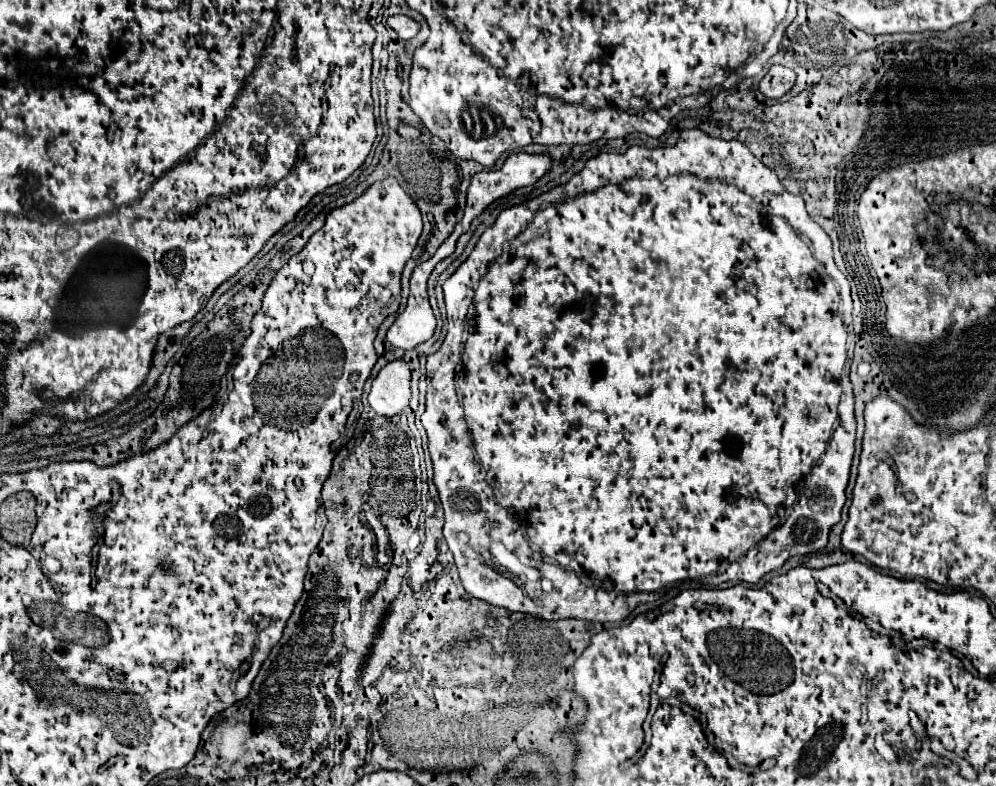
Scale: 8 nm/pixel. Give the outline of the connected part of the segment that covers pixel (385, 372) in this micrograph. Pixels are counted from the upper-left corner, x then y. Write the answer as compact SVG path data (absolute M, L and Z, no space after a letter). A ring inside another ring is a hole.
M392 360L374 378L368 402L376 414L394 416L408 406L410 396L410 368L404 360Z

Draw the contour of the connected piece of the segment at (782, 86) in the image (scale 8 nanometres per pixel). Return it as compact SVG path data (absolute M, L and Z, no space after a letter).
M772 66L760 80L760 92L766 98L782 98L796 82L796 74L784 66Z

